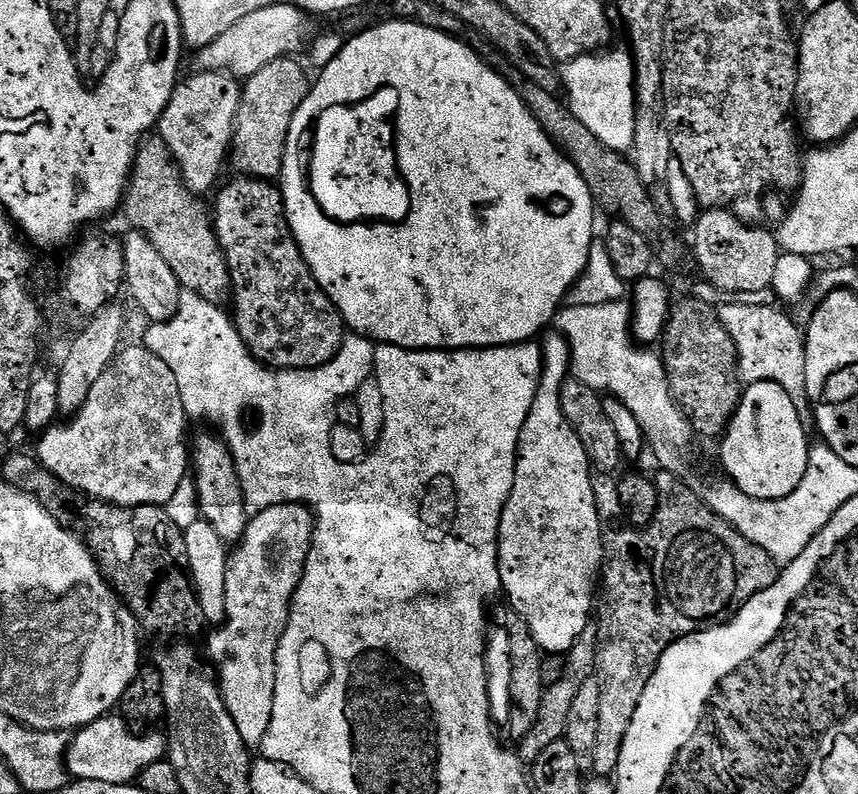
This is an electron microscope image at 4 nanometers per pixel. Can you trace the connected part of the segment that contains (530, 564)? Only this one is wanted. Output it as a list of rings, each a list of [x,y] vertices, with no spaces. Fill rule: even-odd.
[[[559,330],[549,331],[543,337],[542,351],[544,369],[540,372],[540,385],[524,429],[520,431],[514,486],[502,510],[498,550],[500,587],[503,595],[508,595],[507,603],[526,622],[541,653],[567,654],[581,634],[590,628],[588,615],[592,612],[592,603],[595,600],[597,603],[598,585],[604,567],[605,528],[600,524],[600,507],[596,504],[598,488],[592,485],[594,469],[588,462],[588,455],[578,434],[572,429],[572,423],[566,418],[560,397],[570,376],[572,351],[567,338]]]

